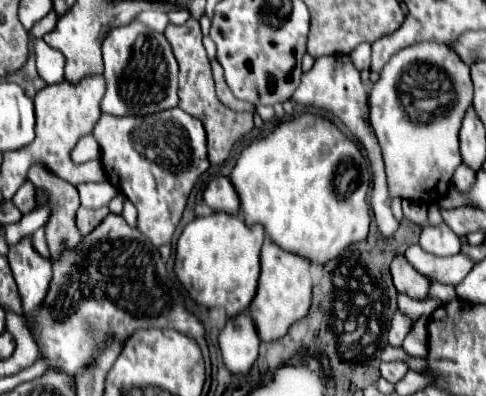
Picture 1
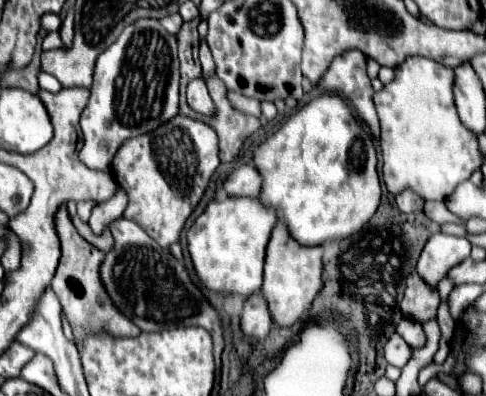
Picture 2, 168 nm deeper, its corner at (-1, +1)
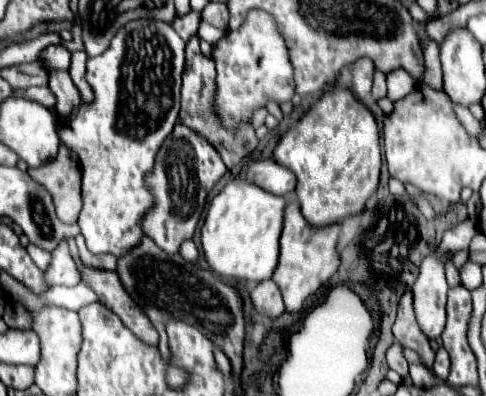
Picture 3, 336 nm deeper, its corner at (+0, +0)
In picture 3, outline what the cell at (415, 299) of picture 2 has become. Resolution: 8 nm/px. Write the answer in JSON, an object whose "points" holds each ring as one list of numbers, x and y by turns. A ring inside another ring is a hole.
{"points":[[404,292,404,296,400,298,398,304,398,314,396,314,396,322,392,326,394,338,404,346,404,348,412,348,420,354,422,362,426,368,432,370,432,362,434,362,434,350,428,344,428,338,424,336,424,332,420,330,418,322,416,322,416,314,414,314,414,302,412,302,412,292]]}

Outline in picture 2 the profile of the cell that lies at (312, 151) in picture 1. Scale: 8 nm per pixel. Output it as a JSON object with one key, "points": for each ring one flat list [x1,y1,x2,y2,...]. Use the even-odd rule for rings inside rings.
{"points":[[323,95,307,103,301,111,265,143,255,149,253,163,263,177,259,199,281,211,291,235,301,245,323,245,331,239,355,235,377,211,381,199,381,183,377,175,377,151,369,131,353,117,349,105,339,95]]}

